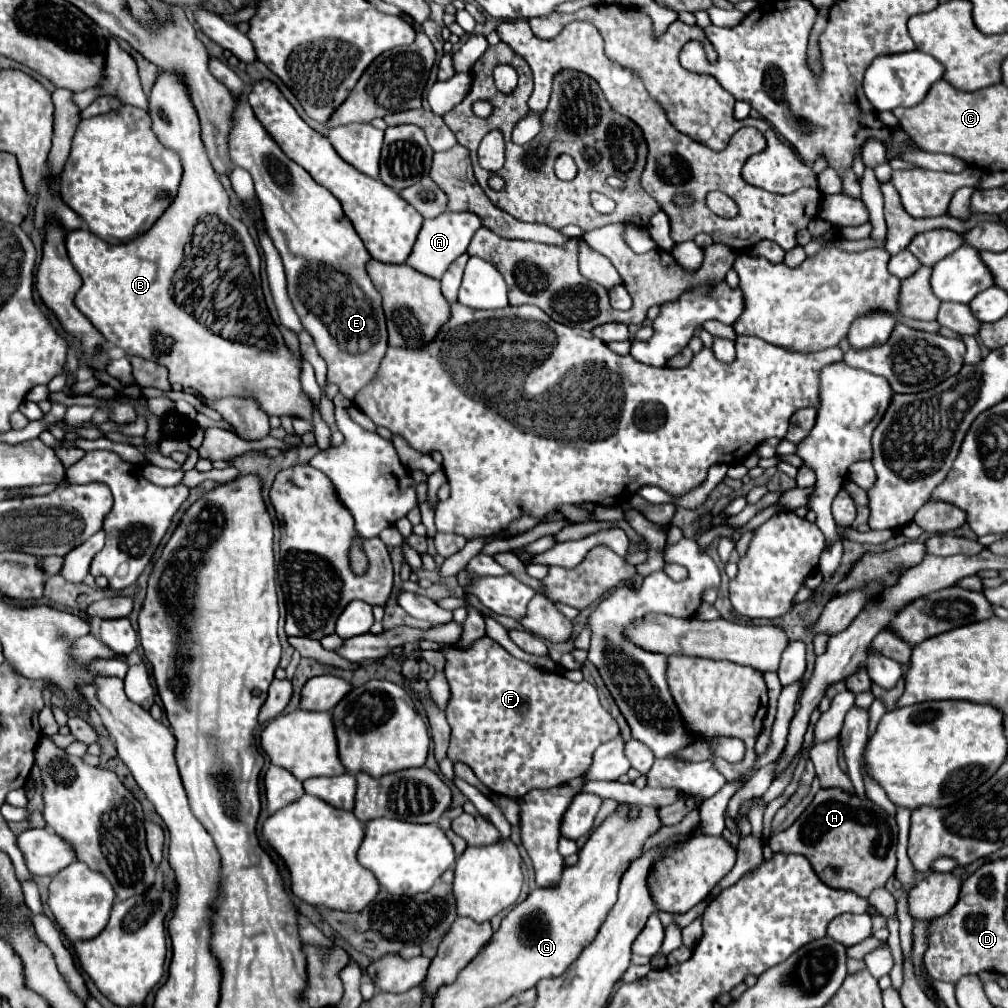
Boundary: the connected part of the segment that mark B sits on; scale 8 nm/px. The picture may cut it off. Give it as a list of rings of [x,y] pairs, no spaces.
[[[159,71],[157,81],[149,93],[149,117],[151,117],[151,127],[155,135],[159,137],[159,141],[165,147],[171,147],[181,155],[183,179],[179,185],[177,199],[169,205],[169,211],[165,211],[165,215],[161,215],[161,219],[157,219],[157,223],[145,235],[139,235],[121,245],[109,245],[87,229],[77,229],[77,231],[67,233],[69,259],[73,267],[77,269],[77,273],[83,277],[83,287],[75,295],[75,305],[97,327],[97,331],[105,335],[107,341],[113,341],[117,347],[121,347],[129,355],[137,355],[137,357],[143,357],[143,359],[149,359],[167,367],[171,385],[181,383],[183,387],[195,387],[207,399],[219,399],[227,395],[253,395],[267,415],[277,415],[277,417],[287,415],[287,417],[301,417],[305,421],[311,421],[315,415],[315,407],[311,399],[305,395],[305,391],[301,389],[303,353],[293,351],[285,345],[283,335],[279,327],[273,323],[269,309],[265,305],[261,283],[257,283],[257,291],[253,291],[253,295],[257,295],[257,307],[261,307],[261,315],[257,315],[261,323],[257,323],[257,337],[253,337],[251,347],[245,347],[245,343],[237,343],[237,339],[221,337],[219,333],[199,323],[193,315],[189,315],[185,309],[181,309],[175,303],[171,295],[173,275],[183,261],[183,247],[185,243],[189,243],[189,235],[193,235],[193,227],[197,225],[199,219],[203,219],[205,215],[217,215],[221,223],[231,227],[229,231],[233,231],[233,239],[237,239],[237,243],[241,243],[245,251],[257,251],[257,247],[247,227],[241,221],[233,219],[229,213],[229,195],[223,189],[221,181],[217,179],[207,159],[207,151],[201,141],[199,117],[187,93],[187,83],[179,73]]]

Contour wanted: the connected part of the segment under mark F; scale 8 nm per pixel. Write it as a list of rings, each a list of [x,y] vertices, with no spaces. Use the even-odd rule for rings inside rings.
[[[481,637],[477,639],[473,645],[469,647],[443,647],[443,653],[445,653],[445,677],[447,677],[447,683],[449,683],[449,689],[451,689],[451,697],[449,697],[449,703],[447,703],[447,721],[453,729],[451,733],[451,743],[449,743],[449,759],[451,761],[463,761],[467,763],[473,773],[477,775],[477,779],[487,787],[491,789],[493,793],[497,795],[503,795],[503,797],[509,797],[509,799],[521,799],[523,795],[527,795],[531,789],[549,789],[549,787],[557,787],[561,783],[567,783],[569,779],[573,777],[579,777],[579,775],[585,775],[585,771],[589,769],[589,763],[593,759],[593,751],[603,743],[603,741],[609,741],[613,739],[615,735],[619,735],[619,727],[615,723],[615,719],[609,715],[609,711],[603,709],[601,701],[599,701],[599,695],[595,691],[595,687],[589,683],[589,681],[581,681],[581,683],[573,683],[569,681],[567,677],[555,673],[555,671],[545,671],[545,669],[537,669],[521,659],[515,659],[513,655],[509,655],[497,641],[489,639],[489,637]]]

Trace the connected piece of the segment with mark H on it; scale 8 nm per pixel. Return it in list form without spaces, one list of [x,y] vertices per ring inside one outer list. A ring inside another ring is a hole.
[[[839,787],[819,789],[815,801],[785,831],[769,839],[769,847],[777,853],[797,853],[809,859],[817,877],[833,887],[853,891],[861,897],[883,887],[895,875],[897,865],[897,823],[871,799],[849,795]]]

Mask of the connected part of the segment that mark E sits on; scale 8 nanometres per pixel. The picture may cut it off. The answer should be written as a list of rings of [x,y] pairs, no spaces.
[[[235,101],[235,117],[235,127],[229,135],[231,159],[237,167],[247,169],[255,181],[255,193],[263,209],[267,235],[271,237],[285,265],[289,297],[303,327],[313,335],[321,357],[327,361],[329,383],[337,383],[341,393],[347,399],[353,399],[355,393],[375,377],[377,367],[387,351],[387,325],[381,295],[365,269],[371,255],[357,235],[353,223],[343,213],[341,203],[325,187],[315,183],[313,177],[309,177],[309,173],[305,173],[295,161],[291,161],[273,139],[269,139],[247,101]]]

